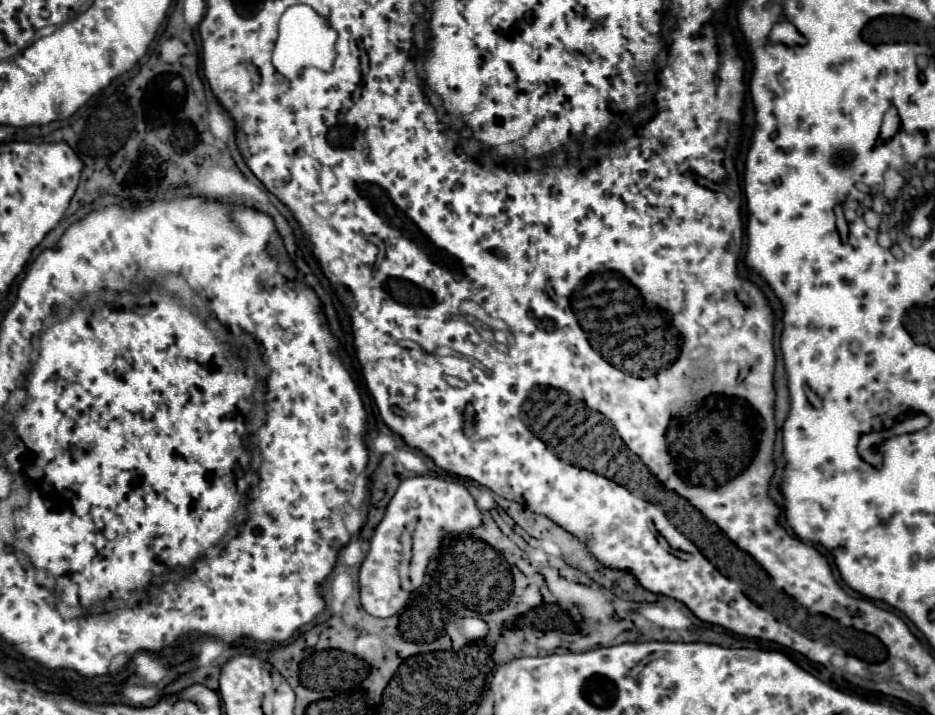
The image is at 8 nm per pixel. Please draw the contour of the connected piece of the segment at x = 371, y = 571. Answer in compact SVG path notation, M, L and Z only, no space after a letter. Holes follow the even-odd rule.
M415 475L401 481L397 487L393 499L387 505L385 517L375 529L375 535L371 539L369 553L361 565L359 571L359 585L361 585L361 603L367 613L375 617L391 617L398 614L406 607L409 599L409 591L401 587L399 577L399 563L401 563L401 535L409 523L415 523L413 537L413 557L411 557L411 569L409 579L413 589L421 587L423 583L423 569L427 567L429 559L441 551L441 541L451 535L467 533L469 529L483 527L485 517L477 509L477 503L469 489L463 483L447 481L441 477L429 477L429 475ZM417 525L423 525L423 533L419 533Z

